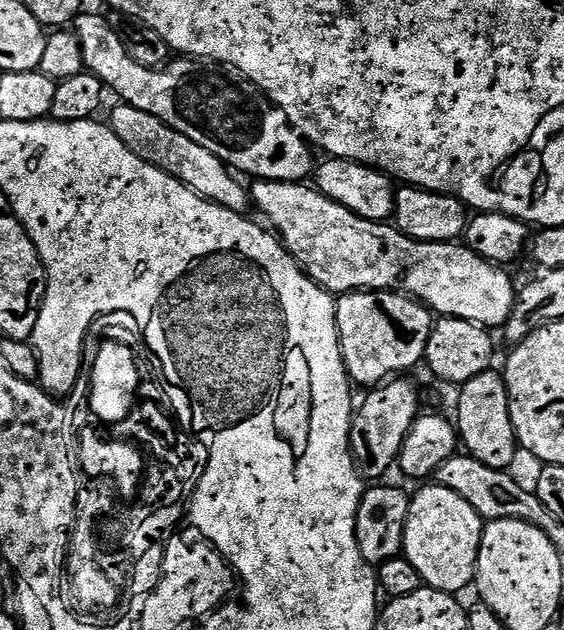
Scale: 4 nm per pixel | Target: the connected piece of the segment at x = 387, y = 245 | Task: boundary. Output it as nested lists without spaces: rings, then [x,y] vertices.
[[[261,179],[253,182],[250,187],[250,199],[266,218],[269,219],[271,230],[275,232],[286,250],[296,259],[296,264],[316,282],[317,285],[323,287],[326,291],[331,291],[333,296],[339,297],[348,294],[350,291],[399,291],[403,294],[412,296],[413,299],[420,300],[429,311],[440,317],[449,319],[461,319],[462,321],[470,321],[476,323],[480,327],[489,329],[503,328],[504,323],[510,317],[510,313],[516,304],[517,284],[512,284],[512,279],[507,275],[503,266],[487,263],[481,255],[474,253],[467,245],[461,245],[459,242],[453,241],[450,243],[427,243],[426,241],[418,241],[411,239],[409,235],[403,235],[395,225],[389,225],[387,222],[375,223],[369,219],[358,217],[354,213],[350,213],[350,209],[346,209],[342,205],[338,205],[334,200],[326,198],[324,194],[313,189],[308,185],[300,183],[276,183],[272,179]]]

